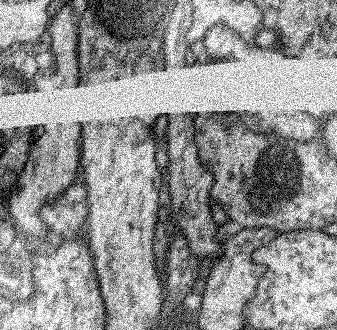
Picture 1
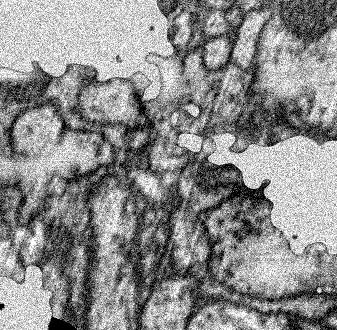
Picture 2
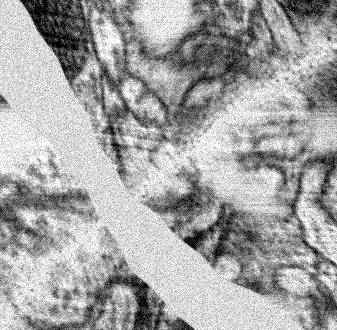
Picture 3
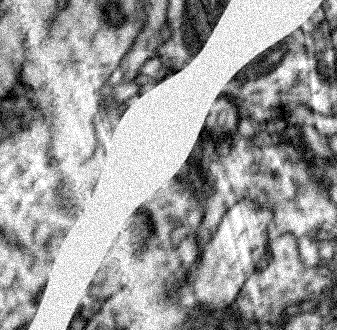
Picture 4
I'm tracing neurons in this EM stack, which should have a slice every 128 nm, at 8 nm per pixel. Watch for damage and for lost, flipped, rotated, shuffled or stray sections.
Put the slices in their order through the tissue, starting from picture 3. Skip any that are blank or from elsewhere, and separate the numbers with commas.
3, 2, 1, 4

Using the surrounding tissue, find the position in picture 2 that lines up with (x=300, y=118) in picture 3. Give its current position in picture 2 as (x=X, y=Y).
(x=70, y=95)

